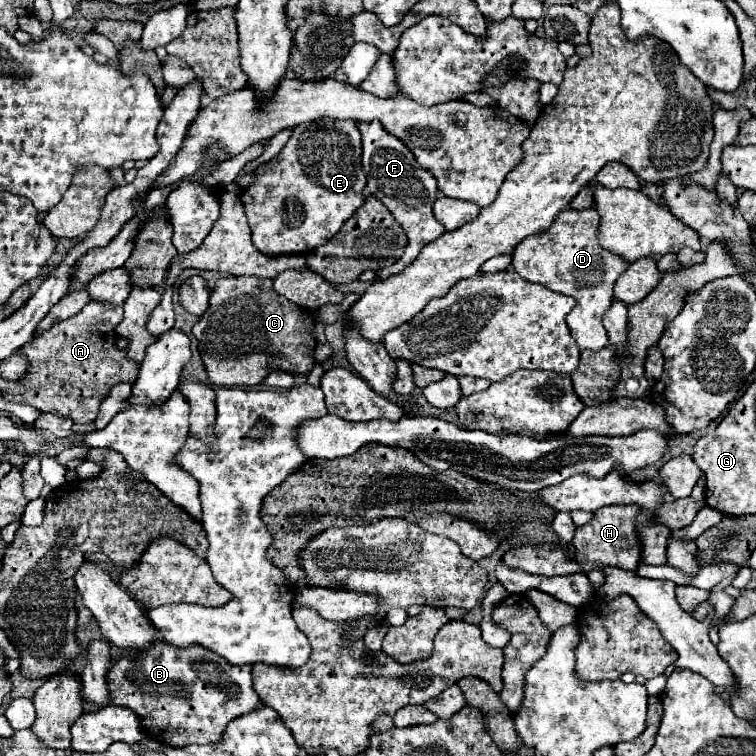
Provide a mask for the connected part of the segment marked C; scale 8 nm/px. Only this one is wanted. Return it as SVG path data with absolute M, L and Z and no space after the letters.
M227 277L217 279L209 309L199 317L193 335L199 341L201 359L213 385L219 387L255 387L271 371L307 375L313 369L316 348L313 335L315 315L297 307L273 291L271 279Z

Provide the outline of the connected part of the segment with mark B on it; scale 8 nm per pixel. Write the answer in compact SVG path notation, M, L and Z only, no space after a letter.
M155 641L151 651L123 651L107 671L111 705L133 709L147 737L167 745L217 743L235 717L259 707L259 695L251 685L251 665L235 667L205 647L171 647Z

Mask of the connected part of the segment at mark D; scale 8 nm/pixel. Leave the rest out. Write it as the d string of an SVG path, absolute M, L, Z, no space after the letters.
M595 207L583 211L565 209L557 215L553 225L545 233L521 241L513 255L513 269L523 279L545 285L552 291L571 296L577 301L567 315L567 325L581 351L597 351L609 343L607 331L603 327L603 315L613 301L615 281L629 267L623 257L611 255L607 249L603 249L597 241L597 235L599 213L595 211Z

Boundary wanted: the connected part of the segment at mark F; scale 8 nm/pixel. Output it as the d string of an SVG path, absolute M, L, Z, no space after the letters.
M379 121L359 123L359 131L363 135L363 171L367 175L367 187L379 201L389 207L389 211L401 223L409 237L405 255L393 267L385 267L377 273L379 279L387 279L391 275L401 273L407 265L411 265L411 261L417 259L417 255L427 243L435 241L435 237L445 233L445 227L433 215L433 203L437 199L437 181L427 169L417 163L409 147L397 137L393 137L389 131L385 131Z

